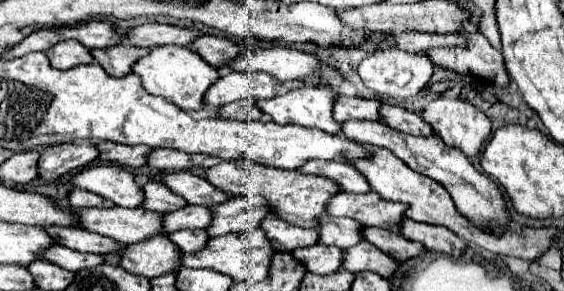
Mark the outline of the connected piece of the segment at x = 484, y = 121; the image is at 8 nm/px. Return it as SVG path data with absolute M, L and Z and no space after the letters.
M438 98L434 102L430 102L424 112L422 118L434 128L434 132L452 148L460 148L462 154L466 154L468 158L476 158L484 146L484 142L488 140L490 132L492 132L492 122L490 118L476 110L472 104L462 102L462 100L450 100L450 98Z

